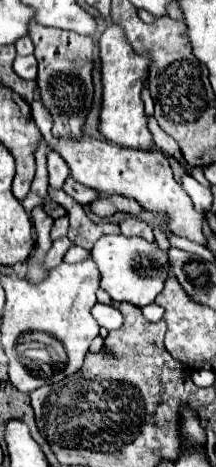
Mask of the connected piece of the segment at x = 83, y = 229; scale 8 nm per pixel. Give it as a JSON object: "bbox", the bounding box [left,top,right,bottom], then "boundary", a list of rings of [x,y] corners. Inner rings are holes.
{"bbox":[48,186,119,244],"boundary":[[[49,186],[48,194],[53,202],[59,202],[63,208],[67,208],[67,214],[69,214],[69,234],[67,234],[67,238],[73,244],[95,244],[105,234],[119,234],[117,224],[111,224],[111,222],[93,224],[87,218],[83,206],[77,204],[71,196],[67,196],[62,189],[55,190]]]}

